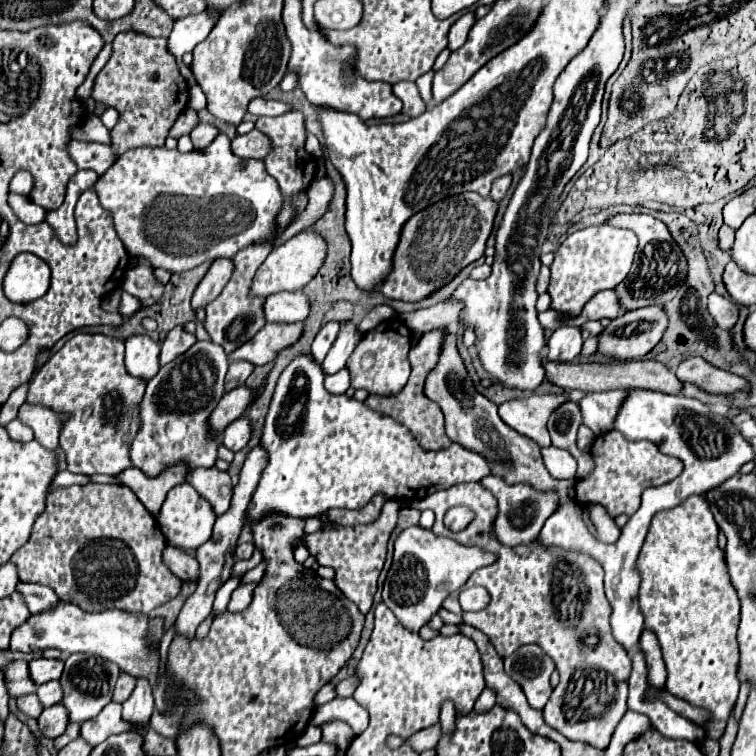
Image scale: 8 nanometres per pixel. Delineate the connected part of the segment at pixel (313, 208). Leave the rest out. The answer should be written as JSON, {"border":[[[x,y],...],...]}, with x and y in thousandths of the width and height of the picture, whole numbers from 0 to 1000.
{"border":[[[426,233],[426,235],[418,235],[410,249],[407,249],[407,272],[402,275],[402,280],[378,302],[378,307],[374,307],[364,319],[362,328],[376,323],[380,317],[399,307],[402,302],[410,302],[418,291],[423,291],[431,278],[434,278],[434,270],[439,267],[439,257],[442,257],[442,243],[434,233]]]}

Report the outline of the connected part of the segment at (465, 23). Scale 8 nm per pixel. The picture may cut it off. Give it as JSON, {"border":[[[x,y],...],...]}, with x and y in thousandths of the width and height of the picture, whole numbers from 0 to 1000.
{"border":[[[624,16],[614,19],[608,26],[601,29],[601,34],[595,37],[595,45],[593,45],[593,63],[595,63],[598,69],[606,66],[608,61],[614,61],[616,48],[619,48],[619,42],[622,42],[622,37],[624,37],[627,29],[630,29],[630,26],[627,26],[627,19],[624,19]]]}

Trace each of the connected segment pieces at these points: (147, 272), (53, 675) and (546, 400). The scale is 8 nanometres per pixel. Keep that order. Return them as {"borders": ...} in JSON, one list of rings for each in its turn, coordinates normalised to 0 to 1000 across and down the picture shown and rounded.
{"borders":[[[[190,341],[167,360],[161,381],[185,397],[185,407],[198,407],[201,402],[209,402],[212,392],[217,389],[217,376],[206,370],[201,349],[196,349],[196,344]]],[[[50,870],[40,876],[40,894],[45,899],[45,905],[58,905],[66,899],[79,899],[85,886],[85,876],[82,873],[61,873],[61,870]]],[[[725,521],[725,524],[701,524],[701,526],[690,526],[690,529],[672,529],[672,532],[661,534],[661,553],[683,571],[709,582],[714,590],[728,590],[728,574],[725,574],[722,558],[725,558],[725,550],[735,540],[741,540],[741,534],[746,534],[746,532],[754,532],[754,521],[741,521],[741,524]]]]}

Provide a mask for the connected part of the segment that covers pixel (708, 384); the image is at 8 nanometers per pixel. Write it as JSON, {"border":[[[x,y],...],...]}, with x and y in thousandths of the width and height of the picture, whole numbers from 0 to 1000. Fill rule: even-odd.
{"border":[[[910,474],[905,476],[897,489],[894,489],[894,497],[899,505],[915,505],[921,511],[926,511],[929,516],[934,519],[942,519],[942,521],[968,521],[974,516],[981,516],[981,513],[992,513],[992,508],[968,495],[968,492],[960,492],[960,489],[952,489],[942,481],[937,481],[931,474]]]}

